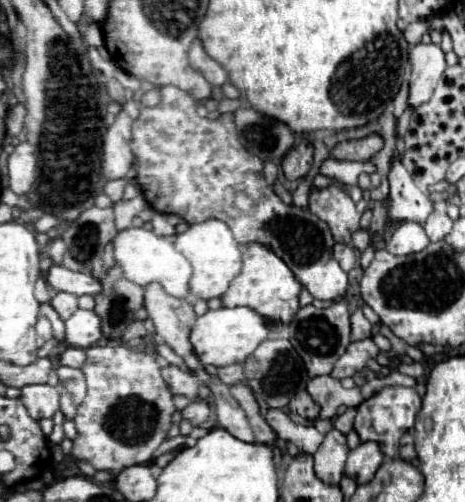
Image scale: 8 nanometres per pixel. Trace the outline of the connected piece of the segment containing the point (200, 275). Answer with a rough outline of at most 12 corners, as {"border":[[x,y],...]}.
{"border":[[219,219],[189,225],[175,249],[193,265],[191,293],[221,297],[243,269]]}

